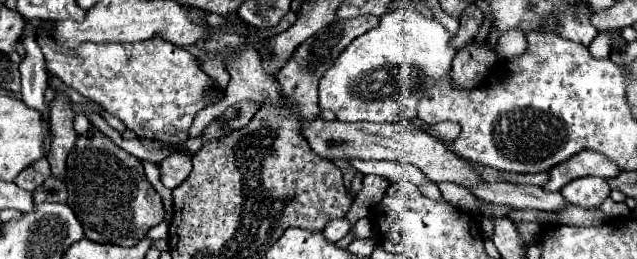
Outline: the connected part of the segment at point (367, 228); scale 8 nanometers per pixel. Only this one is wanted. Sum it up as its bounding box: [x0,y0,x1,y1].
[353,217,375,237]

